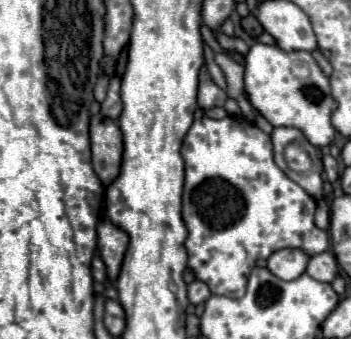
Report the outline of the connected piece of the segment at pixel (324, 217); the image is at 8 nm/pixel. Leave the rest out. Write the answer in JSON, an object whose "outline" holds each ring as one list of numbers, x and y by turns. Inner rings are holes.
{"outline":[[321,199,317,201,317,208,315,212,315,225,322,230,327,230,330,225,330,211,326,202]]}

